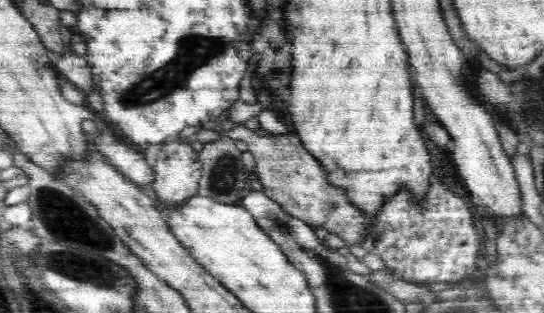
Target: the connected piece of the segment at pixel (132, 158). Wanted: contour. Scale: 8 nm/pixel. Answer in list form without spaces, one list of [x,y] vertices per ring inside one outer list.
[[[90,119],[83,121],[82,130],[98,139],[98,145],[96,145],[98,155],[104,156],[104,159],[108,160],[108,164],[112,164],[120,175],[126,176],[126,180],[130,180],[132,184],[150,185],[151,188],[155,173],[152,173],[146,159],[132,145],[120,143],[120,139],[116,139],[108,131],[102,131]]]

